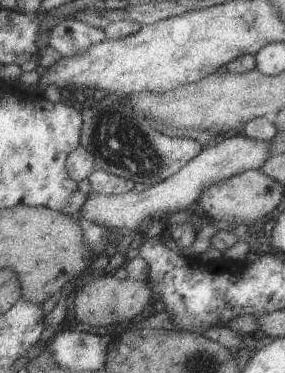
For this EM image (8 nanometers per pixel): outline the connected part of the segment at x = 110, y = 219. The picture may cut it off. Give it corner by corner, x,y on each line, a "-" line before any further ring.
237,133
224,135
217,139
214,146
203,148
194,158
188,160
178,172
143,191
130,190
119,195
91,192
80,208
78,220
87,219
89,225
96,224
111,230
133,233
140,230
145,221
154,219
161,213
186,210
192,202
198,200
201,190
206,190
206,186
212,186
212,183
218,180
249,169
260,169
269,156
269,141
254,141

